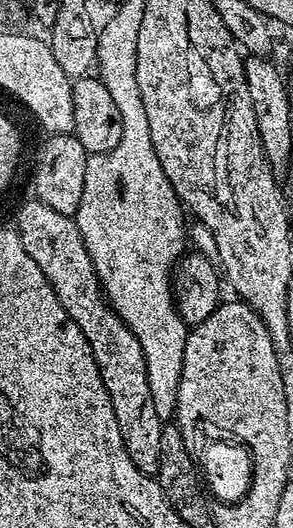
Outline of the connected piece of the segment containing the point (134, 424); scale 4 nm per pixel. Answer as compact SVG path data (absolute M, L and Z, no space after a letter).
M27 199L18 211L16 230L20 241L24 249L28 249L28 257L40 265L40 273L48 277L48 285L52 285L60 305L64 305L64 313L68 313L68 317L80 325L80 333L88 337L96 369L100 369L100 381L104 381L104 389L108 389L112 413L116 413L116 425L120 425L120 437L124 437L124 449L128 449L132 465L136 465L140 473L157 476L164 420L156 413L156 405L152 405L144 349L140 349L136 333L132 333L132 329L124 325L122 318L110 307L110 300L106 298L102 282L92 265L92 257L88 257L88 249L84 249L77 222L64 213L56 213L56 209L48 209L48 205L39 199Z

